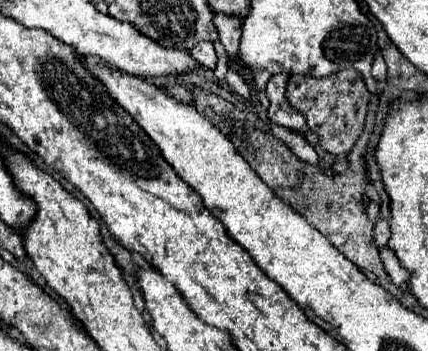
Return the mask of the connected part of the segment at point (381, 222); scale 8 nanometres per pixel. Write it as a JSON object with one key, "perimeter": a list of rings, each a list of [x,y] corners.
{"perimeter":[[[378,219],[376,225],[374,225],[374,247],[376,247],[376,249],[386,247],[388,239],[390,239],[390,227],[388,227],[388,221],[386,221],[386,219]]]}

